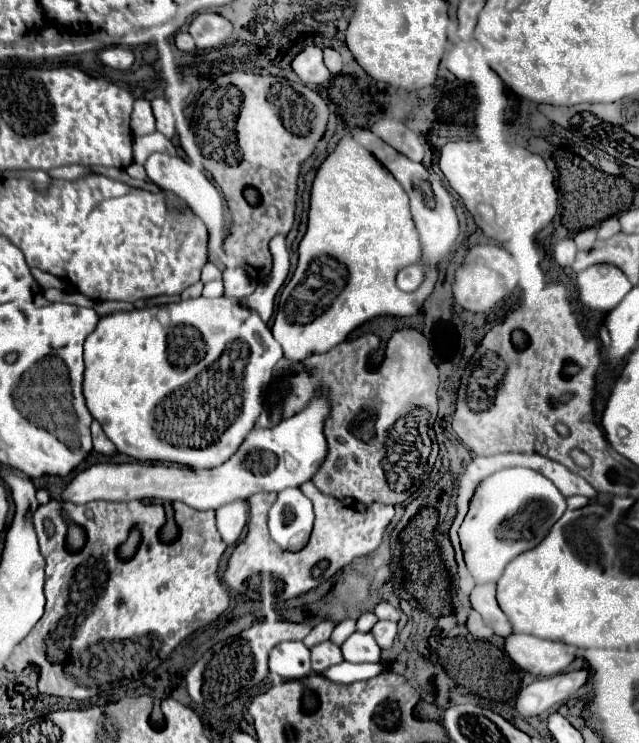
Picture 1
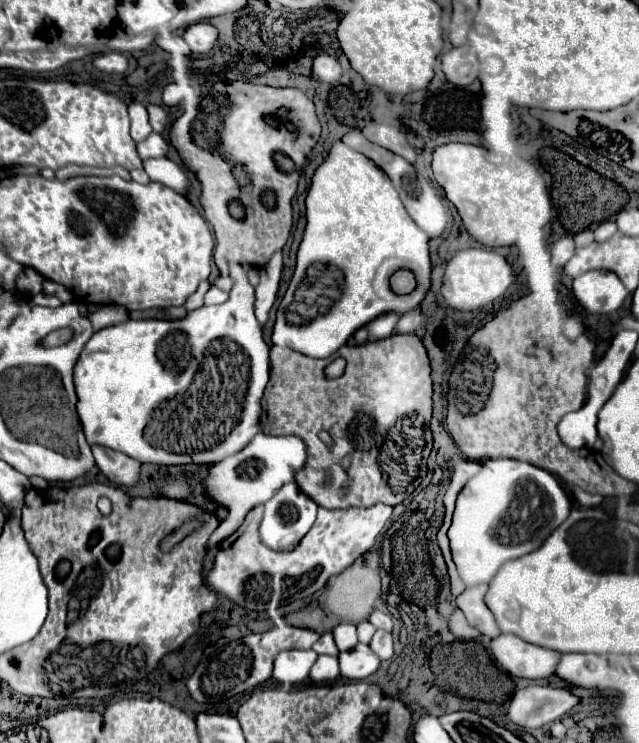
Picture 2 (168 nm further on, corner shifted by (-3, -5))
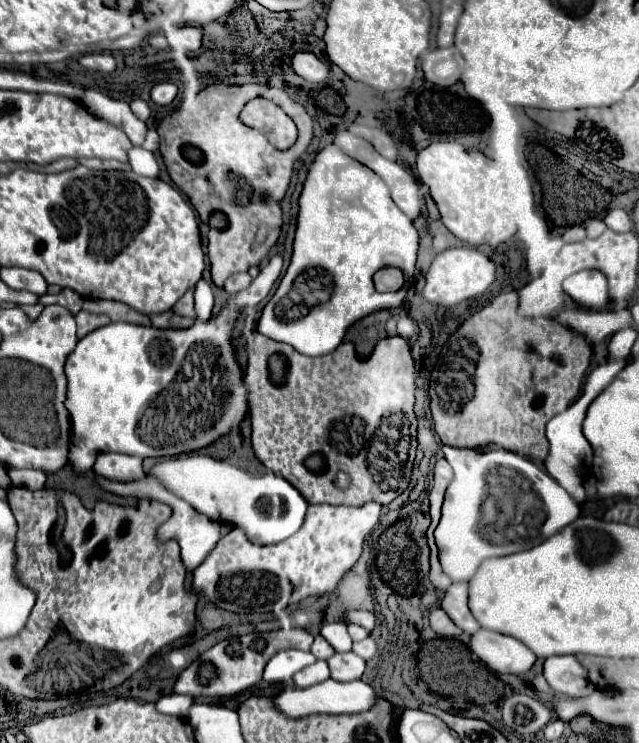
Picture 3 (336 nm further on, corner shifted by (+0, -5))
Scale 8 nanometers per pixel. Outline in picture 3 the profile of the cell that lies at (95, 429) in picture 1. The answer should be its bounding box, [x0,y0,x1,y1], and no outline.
[93,452,143,480]

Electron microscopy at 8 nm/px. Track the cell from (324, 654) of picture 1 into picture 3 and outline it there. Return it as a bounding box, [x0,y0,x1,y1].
[293,660,329,688]

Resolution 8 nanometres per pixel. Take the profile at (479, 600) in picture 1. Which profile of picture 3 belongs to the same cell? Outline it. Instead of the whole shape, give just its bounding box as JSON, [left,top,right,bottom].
[441,582,479,634]

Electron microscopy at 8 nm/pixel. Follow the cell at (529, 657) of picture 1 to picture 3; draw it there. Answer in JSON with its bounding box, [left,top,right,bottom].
[469,630,537,674]

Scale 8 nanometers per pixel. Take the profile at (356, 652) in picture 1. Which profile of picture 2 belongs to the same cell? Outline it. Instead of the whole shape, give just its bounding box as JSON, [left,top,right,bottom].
[340,644,380,680]

